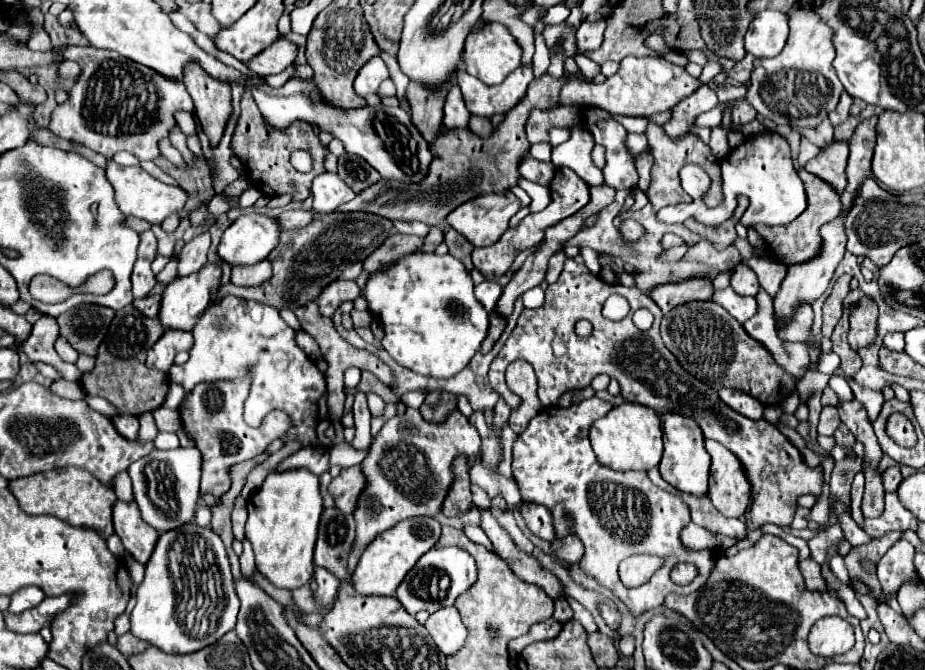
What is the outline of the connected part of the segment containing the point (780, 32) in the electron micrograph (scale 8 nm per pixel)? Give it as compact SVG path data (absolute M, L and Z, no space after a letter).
M758 11L746 33L746 51L754 57L776 57L788 39L788 17L780 11Z

